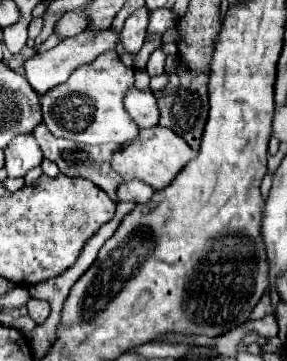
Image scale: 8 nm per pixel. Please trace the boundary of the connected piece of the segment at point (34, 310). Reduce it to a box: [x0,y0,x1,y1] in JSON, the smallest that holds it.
[27,298,49,324]

